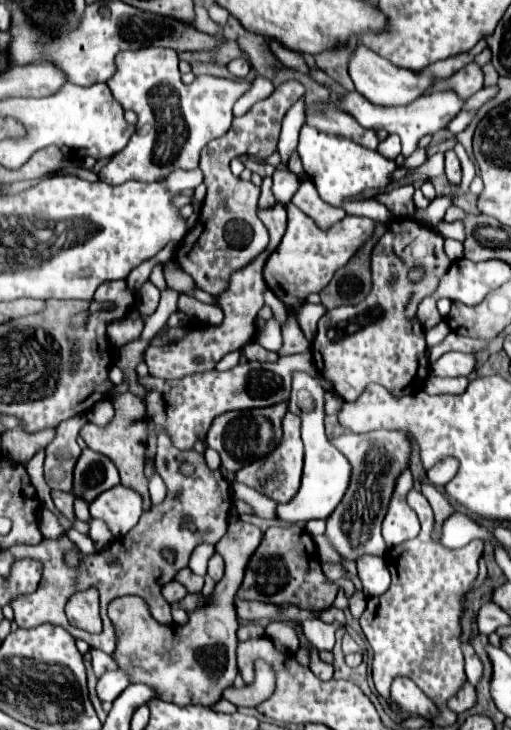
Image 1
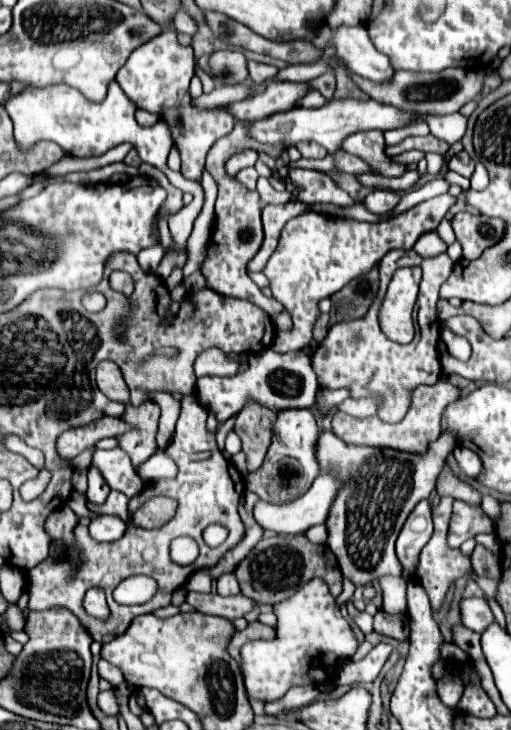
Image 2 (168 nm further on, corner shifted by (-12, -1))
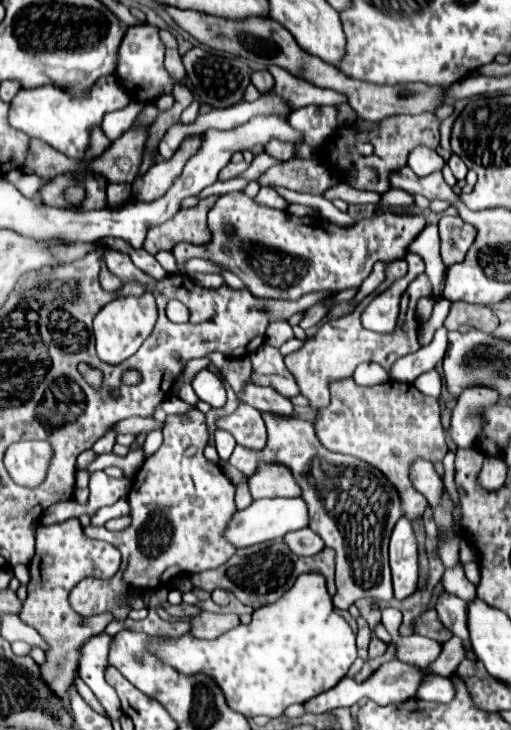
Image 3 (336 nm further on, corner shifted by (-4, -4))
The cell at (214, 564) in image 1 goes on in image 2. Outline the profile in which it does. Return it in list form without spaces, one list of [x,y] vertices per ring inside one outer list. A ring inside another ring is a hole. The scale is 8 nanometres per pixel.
[[[224,573],[218,579],[218,593],[220,595],[238,595],[240,593],[240,587],[238,587],[236,577],[232,573]]]

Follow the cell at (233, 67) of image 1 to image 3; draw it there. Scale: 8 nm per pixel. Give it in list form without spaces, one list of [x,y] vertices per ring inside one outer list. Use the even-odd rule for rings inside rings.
[[[268,70],[252,72],[252,74],[250,74],[250,80],[252,80],[252,84],[254,84],[260,92],[268,92],[268,90],[272,88],[272,84],[274,84],[274,78],[272,78],[272,74],[270,74]]]

